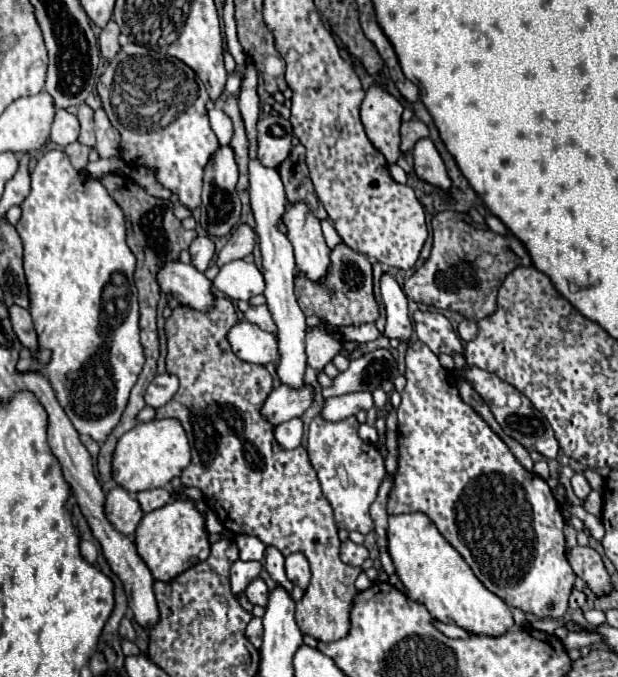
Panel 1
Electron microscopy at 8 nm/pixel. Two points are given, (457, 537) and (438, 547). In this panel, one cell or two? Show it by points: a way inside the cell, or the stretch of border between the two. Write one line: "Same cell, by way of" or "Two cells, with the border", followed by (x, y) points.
Two cells, with the border (395, 515), (422, 512), (425, 516), (428, 516), (439, 529), (441, 536), (461, 554), (463, 560), (467, 562), (473, 574), (481, 581), (483, 586)

